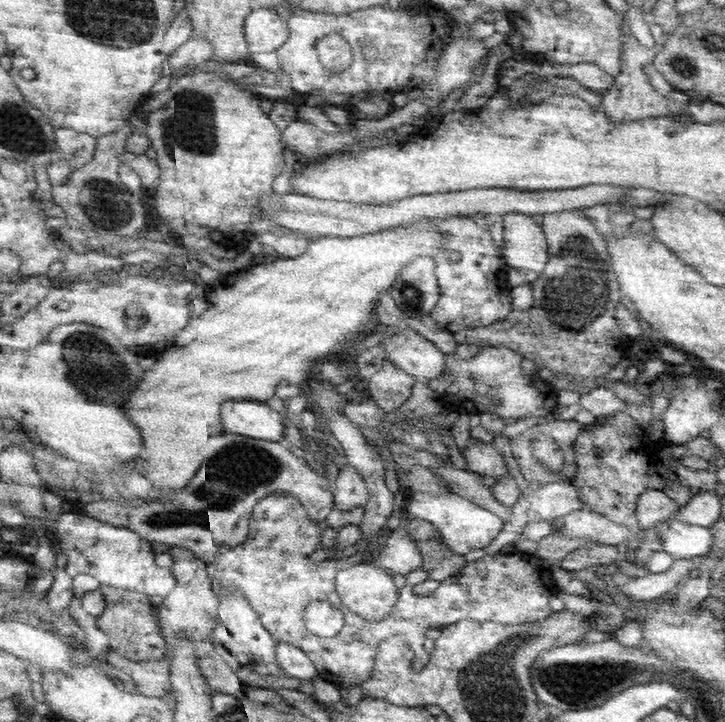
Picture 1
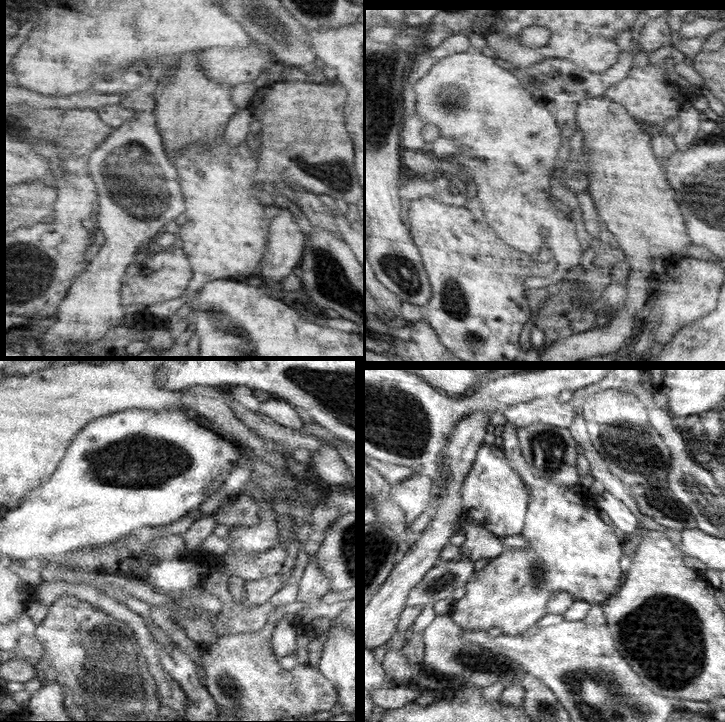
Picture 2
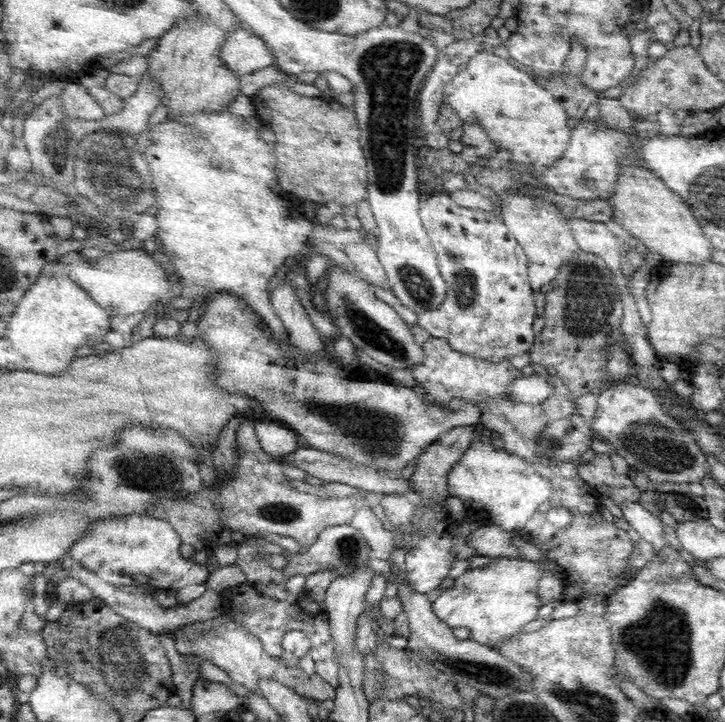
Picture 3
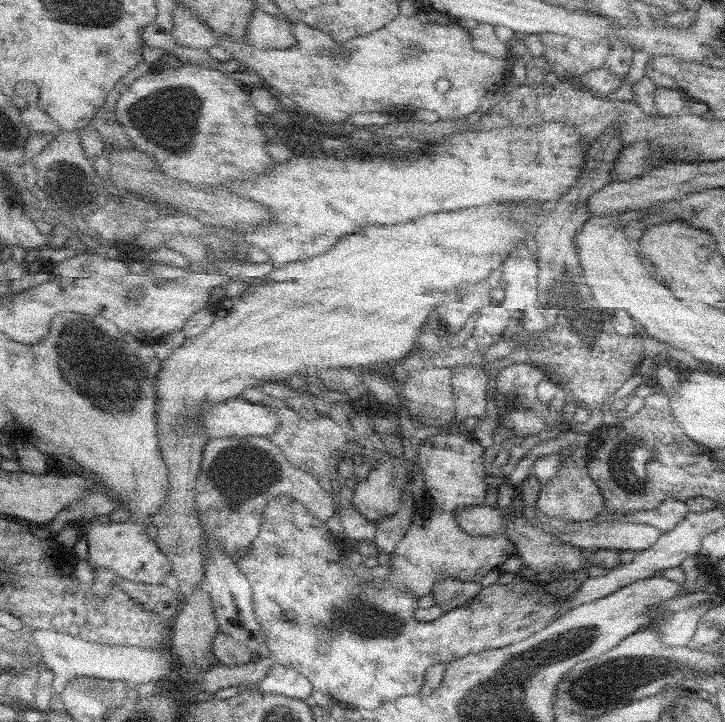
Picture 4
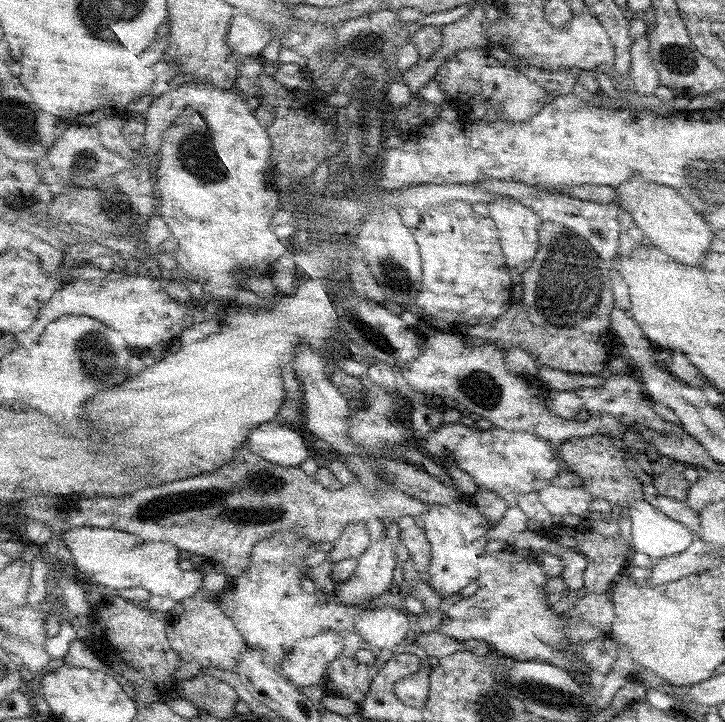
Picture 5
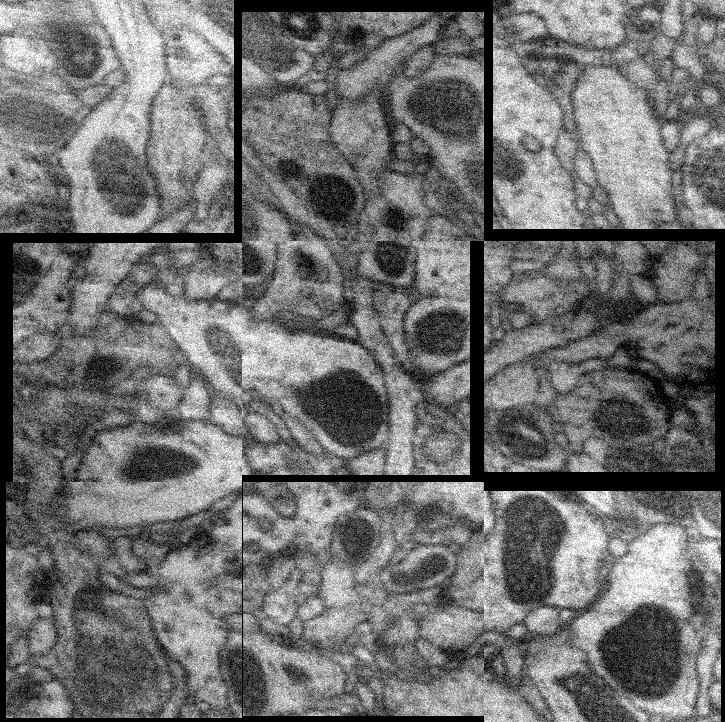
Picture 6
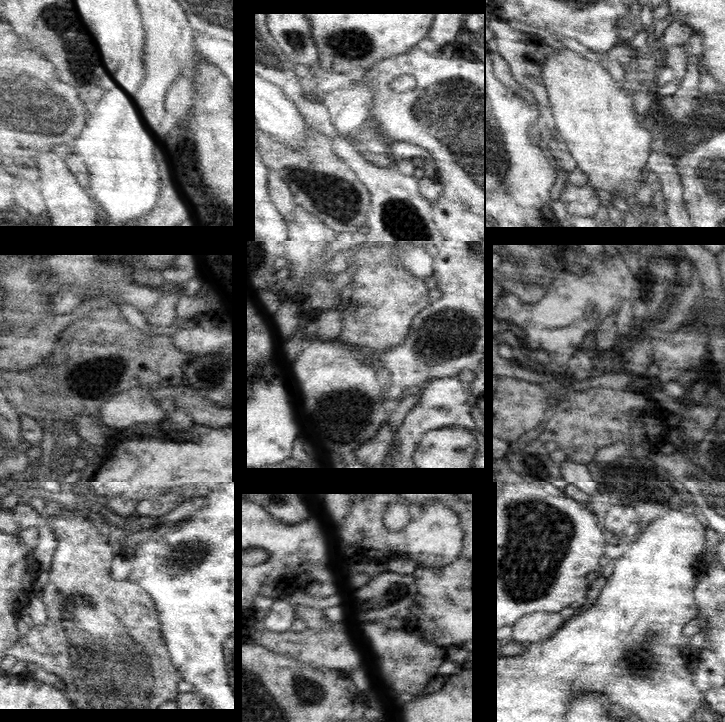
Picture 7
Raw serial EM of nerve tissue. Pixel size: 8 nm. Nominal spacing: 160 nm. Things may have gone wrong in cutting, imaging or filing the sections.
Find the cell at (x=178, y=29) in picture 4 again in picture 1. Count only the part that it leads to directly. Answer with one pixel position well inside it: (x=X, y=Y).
(x=197, y=52)

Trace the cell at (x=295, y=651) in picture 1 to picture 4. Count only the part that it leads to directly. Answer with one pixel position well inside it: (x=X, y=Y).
(x=289, y=682)

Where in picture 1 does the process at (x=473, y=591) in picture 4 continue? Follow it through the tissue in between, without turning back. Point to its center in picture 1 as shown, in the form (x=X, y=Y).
(x=441, y=564)

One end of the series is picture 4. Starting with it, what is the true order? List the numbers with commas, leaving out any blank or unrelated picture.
4, 1, 5, 3, 2, 6, 7

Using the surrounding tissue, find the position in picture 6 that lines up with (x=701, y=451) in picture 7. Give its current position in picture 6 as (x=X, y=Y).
(x=692, y=433)

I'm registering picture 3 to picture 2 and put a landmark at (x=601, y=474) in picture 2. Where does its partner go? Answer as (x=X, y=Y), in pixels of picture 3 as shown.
(x=611, y=469)

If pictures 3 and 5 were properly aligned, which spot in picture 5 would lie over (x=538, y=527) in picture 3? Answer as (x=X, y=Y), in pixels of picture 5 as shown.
(x=526, y=510)

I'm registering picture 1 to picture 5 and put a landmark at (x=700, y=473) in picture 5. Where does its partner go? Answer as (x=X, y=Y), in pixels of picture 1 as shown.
(x=708, y=475)

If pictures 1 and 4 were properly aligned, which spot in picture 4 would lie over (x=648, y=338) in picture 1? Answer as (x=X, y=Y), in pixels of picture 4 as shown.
(x=651, y=352)

